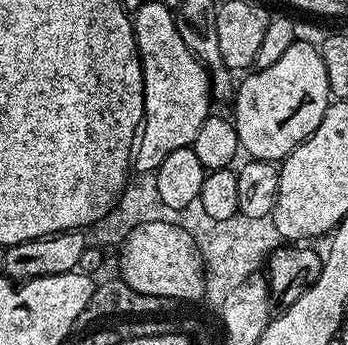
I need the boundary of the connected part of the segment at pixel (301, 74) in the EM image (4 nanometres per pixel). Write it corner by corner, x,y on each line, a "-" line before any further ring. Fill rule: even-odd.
298,40
270,68
248,76
235,87
234,95
240,149
249,159
279,163
315,132
330,105
326,64
315,45

